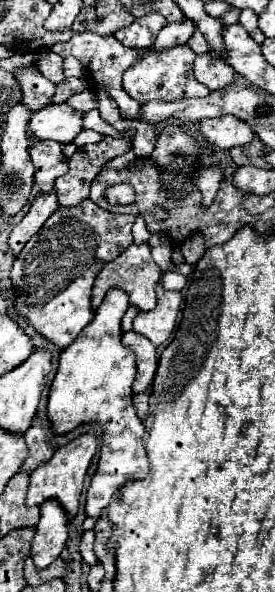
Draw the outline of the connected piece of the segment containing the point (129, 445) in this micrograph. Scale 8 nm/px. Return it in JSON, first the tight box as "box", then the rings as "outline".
{"box":[48,290,148,518],"outline":[[[108,290],[94,320],[76,336],[76,340],[62,350],[58,372],[48,396],[48,420],[54,434],[64,436],[82,424],[98,424],[102,430],[98,470],[94,484],[90,484],[86,514],[100,518],[102,508],[112,502],[112,496],[128,480],[142,480],[148,476],[148,458],[144,450],[144,424],[136,416],[132,404],[132,382],[136,376],[134,352],[122,346],[120,320],[128,310],[128,300],[122,290]]]}

